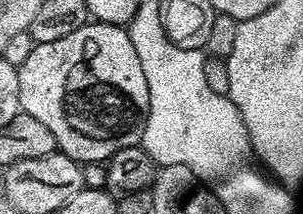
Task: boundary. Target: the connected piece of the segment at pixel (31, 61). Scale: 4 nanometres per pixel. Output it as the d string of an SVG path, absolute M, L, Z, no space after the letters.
M88 22L56 42L35 44L32 54L28 54L17 69L22 111L52 130L58 143L57 151L81 165L102 164L120 150L141 145L150 109L148 82L144 79L140 58L136 58L129 31L123 25Z

